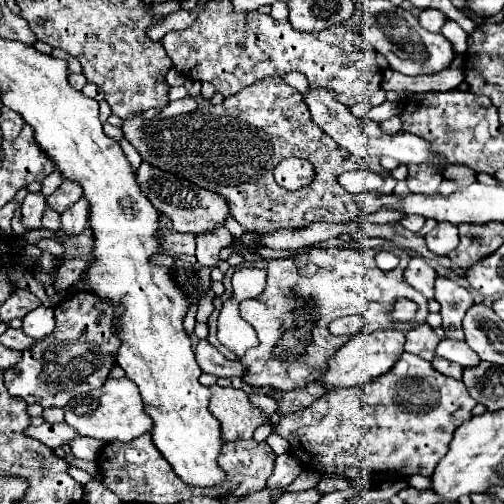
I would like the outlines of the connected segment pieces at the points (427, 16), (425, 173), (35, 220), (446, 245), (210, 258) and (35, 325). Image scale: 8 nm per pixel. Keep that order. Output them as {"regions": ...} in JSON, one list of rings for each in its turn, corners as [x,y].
{"regions":[[[[422,10],[420,16],[418,16],[418,20],[420,20],[420,26],[426,28],[428,32],[440,32],[440,28],[442,28],[444,22],[446,22],[446,16],[444,16],[442,12]]],[[[430,162],[426,164],[408,164],[408,178],[406,178],[406,184],[408,184],[408,190],[410,192],[420,192],[420,194],[426,194],[426,192],[436,192],[438,190],[438,184],[442,182],[442,168],[440,166],[434,166]]],[[[40,192],[26,194],[26,198],[20,206],[20,212],[22,212],[22,224],[28,232],[42,228],[40,220],[42,220],[44,210],[46,210],[46,198]]],[[[438,222],[436,228],[426,234],[426,244],[430,252],[446,256],[458,246],[458,228],[450,222]]],[[[218,228],[218,232],[208,232],[206,236],[196,238],[196,258],[198,266],[206,268],[216,268],[218,266],[218,254],[224,246],[230,246],[232,234],[228,228]]],[[[38,306],[36,310],[32,310],[24,318],[22,330],[28,336],[32,336],[34,340],[40,340],[40,338],[48,336],[54,330],[54,310],[52,308],[46,308],[46,306]]]]}

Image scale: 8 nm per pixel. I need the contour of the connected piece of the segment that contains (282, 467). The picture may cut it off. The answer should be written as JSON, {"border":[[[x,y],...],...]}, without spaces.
{"border":[[[282,454],[276,458],[274,462],[274,472],[266,482],[266,488],[284,488],[288,484],[292,484],[292,480],[302,472],[302,464],[290,456],[290,454]]]}

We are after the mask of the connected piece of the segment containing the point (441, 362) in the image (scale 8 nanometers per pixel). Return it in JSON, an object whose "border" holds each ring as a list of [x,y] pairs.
{"border":[[[434,358],[432,364],[434,364],[434,368],[438,368],[438,372],[442,372],[442,374],[446,374],[446,376],[450,376],[450,378],[462,380],[462,372],[464,372],[464,368],[462,368],[460,364],[454,364],[454,362],[444,360],[444,358]]]}

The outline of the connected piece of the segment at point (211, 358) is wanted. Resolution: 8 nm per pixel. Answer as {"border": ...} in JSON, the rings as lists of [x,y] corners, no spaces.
{"border":[[[200,340],[194,352],[198,352],[198,366],[202,368],[202,372],[216,374],[220,378],[242,376],[244,372],[240,362],[232,362],[232,360],[228,362],[208,340]]]}

